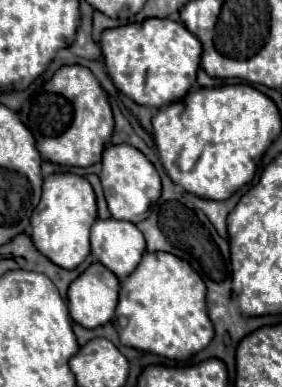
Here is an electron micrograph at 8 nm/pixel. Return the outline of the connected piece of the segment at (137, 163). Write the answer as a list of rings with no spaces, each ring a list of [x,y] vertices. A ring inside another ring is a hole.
[[[108,145],[102,153],[101,166],[99,177],[112,217],[132,223],[142,221],[162,191],[160,175],[154,165],[132,145]]]

